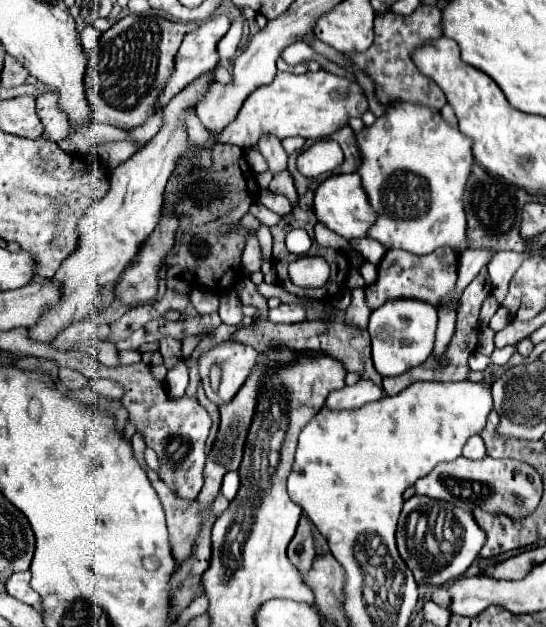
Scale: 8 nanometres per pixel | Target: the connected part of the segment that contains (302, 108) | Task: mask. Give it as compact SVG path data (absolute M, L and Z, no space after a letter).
M325 70L305 72L305 74L277 72L271 84L259 86L259 90L251 92L243 108L239 110L239 116L217 136L217 142L235 144L239 148L253 148L265 134L271 134L279 140L289 136L321 140L331 136L335 130L339 130L339 126L347 124L351 116L363 114L361 98L363 98L363 112L365 112L369 106L359 86L343 76L329 74Z

